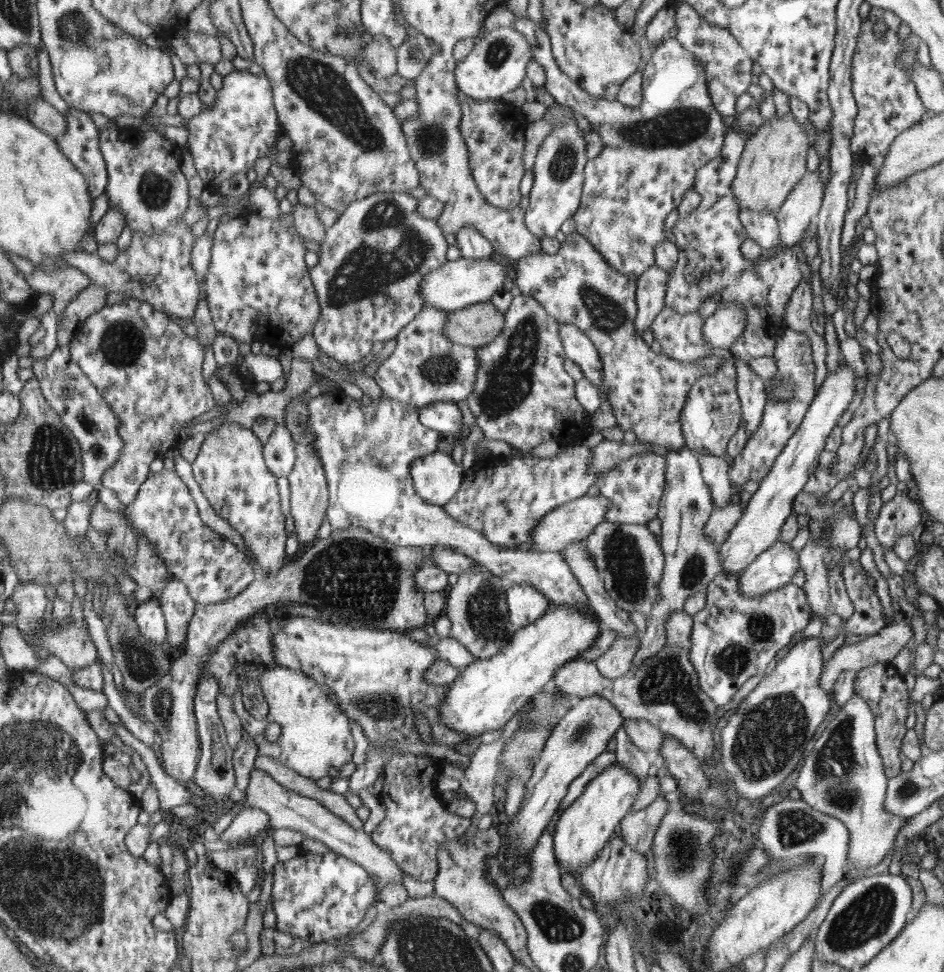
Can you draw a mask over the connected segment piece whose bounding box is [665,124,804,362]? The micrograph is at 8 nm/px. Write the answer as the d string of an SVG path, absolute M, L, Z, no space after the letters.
M731 124L721 153L715 160L698 169L694 187L702 201L692 213L688 213L688 217L679 218L672 228L678 248L678 261L668 271L665 296L665 306L683 315L697 312L700 304L708 298L718 298L719 307L734 304L742 308L746 312L746 327L730 350L733 356L746 362L764 356L774 357L778 338L788 328L784 320L786 303L790 302L792 292L804 275L798 257L791 248L778 252L762 264L744 257L740 251L748 234L741 223L741 211L738 198L734 198L733 182L747 140L746 130L738 130Z

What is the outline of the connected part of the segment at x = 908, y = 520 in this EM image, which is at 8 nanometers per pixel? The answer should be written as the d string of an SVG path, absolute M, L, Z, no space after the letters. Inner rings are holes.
M898 491L890 502L880 508L875 522L875 535L883 547L894 549L898 538L916 530L922 518L917 503L912 500L910 491Z

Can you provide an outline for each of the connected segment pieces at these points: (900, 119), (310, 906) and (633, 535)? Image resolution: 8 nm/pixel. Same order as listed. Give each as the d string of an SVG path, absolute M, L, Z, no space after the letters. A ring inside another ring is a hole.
M872 7L866 21L861 22L861 30L858 35L856 50L851 64L851 88L854 101L857 104L857 115L854 120L854 134L850 140L852 154L858 154L862 162L870 160L876 154L886 156L892 141L905 130L918 124L926 117L927 108L920 103L917 91L908 78L908 71L899 62L898 55L902 52L897 31L899 28L899 17L890 10ZM883 22L886 25L886 32L882 38L874 34L874 24Z
M332 850L325 854L303 851L289 861L278 861L272 867L272 872L270 896L274 900L276 930L294 934L312 944L338 940L343 936L347 942L355 940L358 936L356 927L374 903L374 896L379 896L361 863Z
M604 520L587 536L585 546L616 605L629 613L640 612L648 621L654 604L658 602L658 586L665 570L665 557L654 533L646 524L626 525Z

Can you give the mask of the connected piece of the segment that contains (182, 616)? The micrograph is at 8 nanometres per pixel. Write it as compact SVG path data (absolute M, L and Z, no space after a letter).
M170 574L169 582L166 583L164 590L158 596L166 622L165 647L174 657L177 657L184 650L184 644L187 641L188 622L196 613L198 604L190 596L188 587Z

